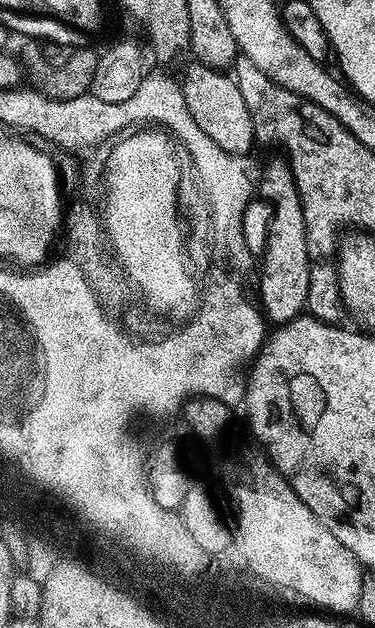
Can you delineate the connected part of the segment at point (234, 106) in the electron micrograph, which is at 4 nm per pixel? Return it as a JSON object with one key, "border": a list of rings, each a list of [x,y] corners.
{"border":[[[191,62],[181,75],[181,87],[185,106],[189,106],[189,114],[193,114],[193,122],[197,122],[197,126],[201,126],[201,130],[221,146],[221,150],[243,158],[251,147],[256,147],[253,118],[249,114],[249,106],[245,106],[245,98],[241,98],[234,75],[211,68],[208,64]]]}

